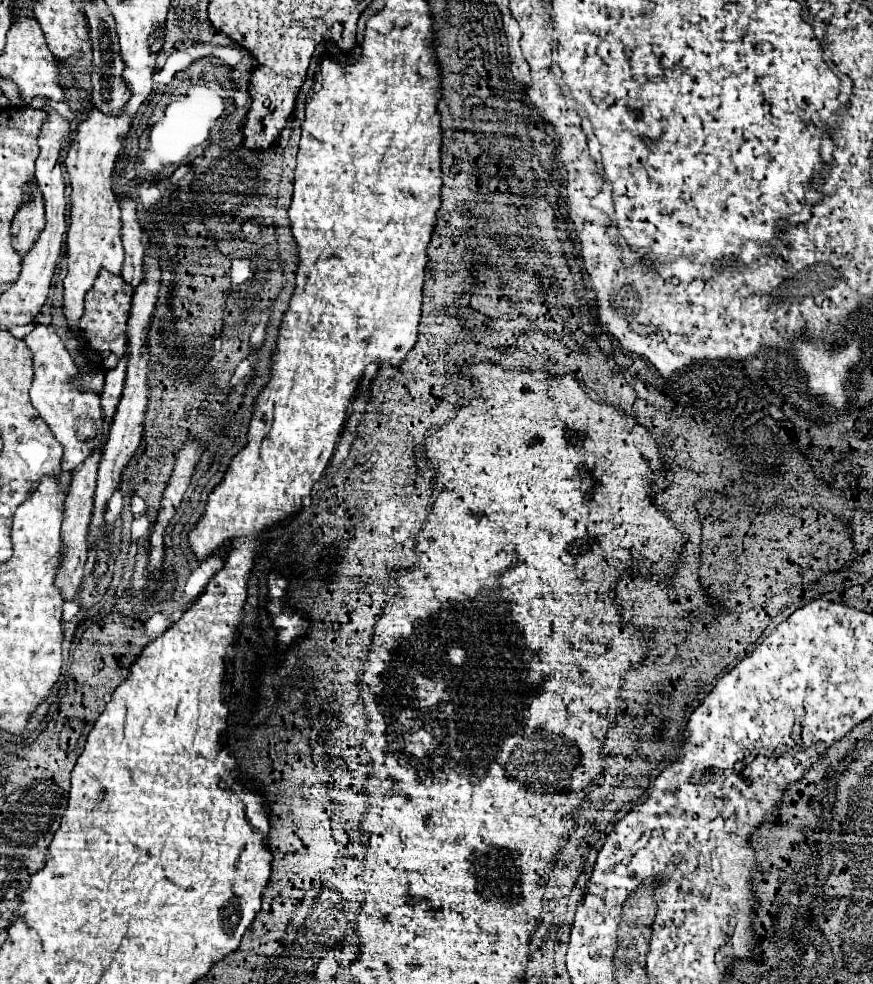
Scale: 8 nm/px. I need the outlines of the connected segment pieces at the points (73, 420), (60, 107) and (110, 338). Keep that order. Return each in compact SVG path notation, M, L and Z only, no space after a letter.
M39 324L25 338L25 344L35 354L35 362L33 362L35 378L31 384L31 402L33 402L35 410L39 412L39 416L49 426L51 434L57 438L57 442L65 450L61 468L65 472L75 472L77 466L81 466L83 460L87 460L93 450L103 448L103 444L107 440L105 432L101 428L105 418L101 416L99 394L85 392L83 388L73 388L73 384L69 384L69 380L73 380L73 376L77 376L77 366L53 328Z
M48 100L47 104L51 106L54 110L59 112L65 119L72 121L76 118L77 113L74 112L66 102L59 101L53 102Z
M101 272L97 276L95 286L85 294L85 312L79 320L81 336L85 336L85 344L101 356L101 368L109 370L117 366L117 360L125 356L125 344L127 344L127 318L129 318L129 308L131 308L131 298L133 298L133 288L121 280L121 276L113 276L111 272Z

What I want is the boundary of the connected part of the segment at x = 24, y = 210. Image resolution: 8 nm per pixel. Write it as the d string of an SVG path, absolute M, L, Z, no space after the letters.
M33 180L33 202L23 204L13 218L11 224L11 236L13 236L13 248L17 254L25 254L29 248L33 248L33 240L41 234L41 228L45 228L45 208L43 208L43 198L39 192L37 182Z

